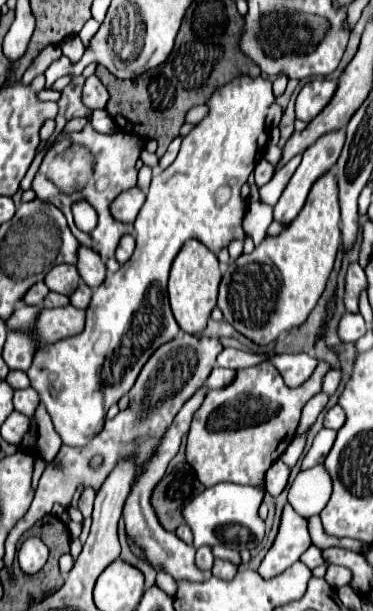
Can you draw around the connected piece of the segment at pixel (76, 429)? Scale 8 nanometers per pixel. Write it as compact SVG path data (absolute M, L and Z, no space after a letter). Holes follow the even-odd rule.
M236 77L228 85L222 85L212 93L206 107L208 113L202 121L194 125L194 129L182 139L180 153L176 161L164 169L160 175L152 177L150 191L146 197L144 207L140 209L134 229L136 229L136 251L128 263L124 263L116 273L108 275L100 287L92 293L92 301L86 309L86 327L80 335L68 337L40 349L32 361L32 367L26 371L30 377L32 389L40 395L40 401L46 405L54 429L60 435L64 445L70 447L84 447L90 443L104 427L104 393L114 393L114 403L128 393L148 361L152 353L172 341L180 333L176 319L172 317L170 303L168 303L168 273L174 257L182 249L188 239L202 241L212 253L218 253L222 247L228 247L232 239L244 239L242 219L246 213L248 200L240 197L240 189L250 177L256 167L258 157L262 157L268 129L266 129L266 113L268 107L274 103L272 83L262 77ZM218 189L228 189L228 197L218 201Z

